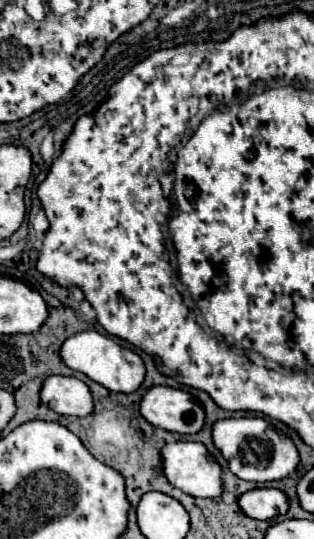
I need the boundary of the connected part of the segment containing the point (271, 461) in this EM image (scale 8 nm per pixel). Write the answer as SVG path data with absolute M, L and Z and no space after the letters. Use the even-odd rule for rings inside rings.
M230 418L218 420L212 430L214 444L220 448L222 456L228 460L230 470L242 478L252 482L270 482L288 478L298 466L298 448L296 444L276 432L264 418Z

